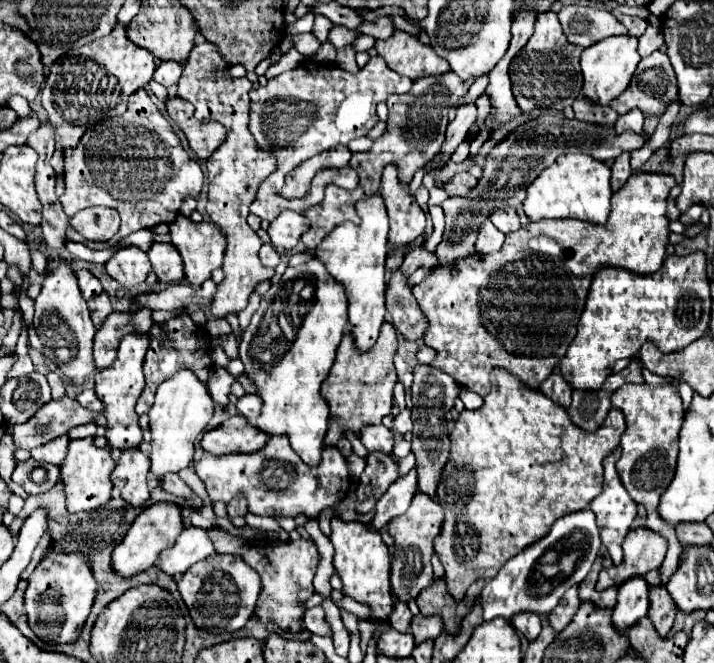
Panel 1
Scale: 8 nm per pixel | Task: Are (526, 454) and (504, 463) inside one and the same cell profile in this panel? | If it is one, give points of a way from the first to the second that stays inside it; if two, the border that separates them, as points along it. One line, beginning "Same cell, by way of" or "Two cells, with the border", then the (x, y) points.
Same cell, by way of (518, 461)

